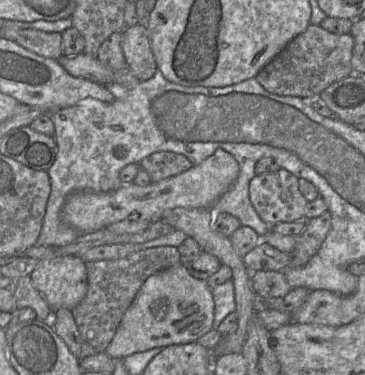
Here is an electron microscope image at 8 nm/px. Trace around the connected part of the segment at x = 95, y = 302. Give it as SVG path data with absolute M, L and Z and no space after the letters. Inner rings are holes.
M173 246L143 249L118 260L86 262L87 293L81 302L71 310L84 343L94 347L97 352L105 352L124 313L145 280L149 276L179 263L179 251Z

